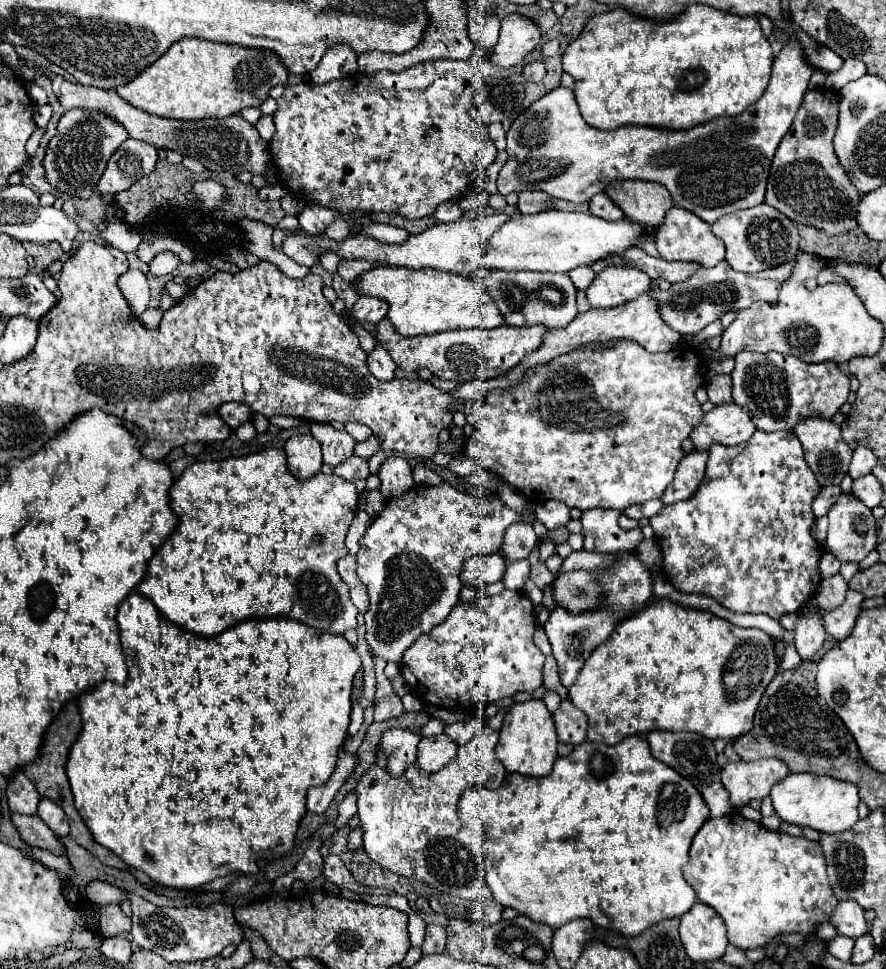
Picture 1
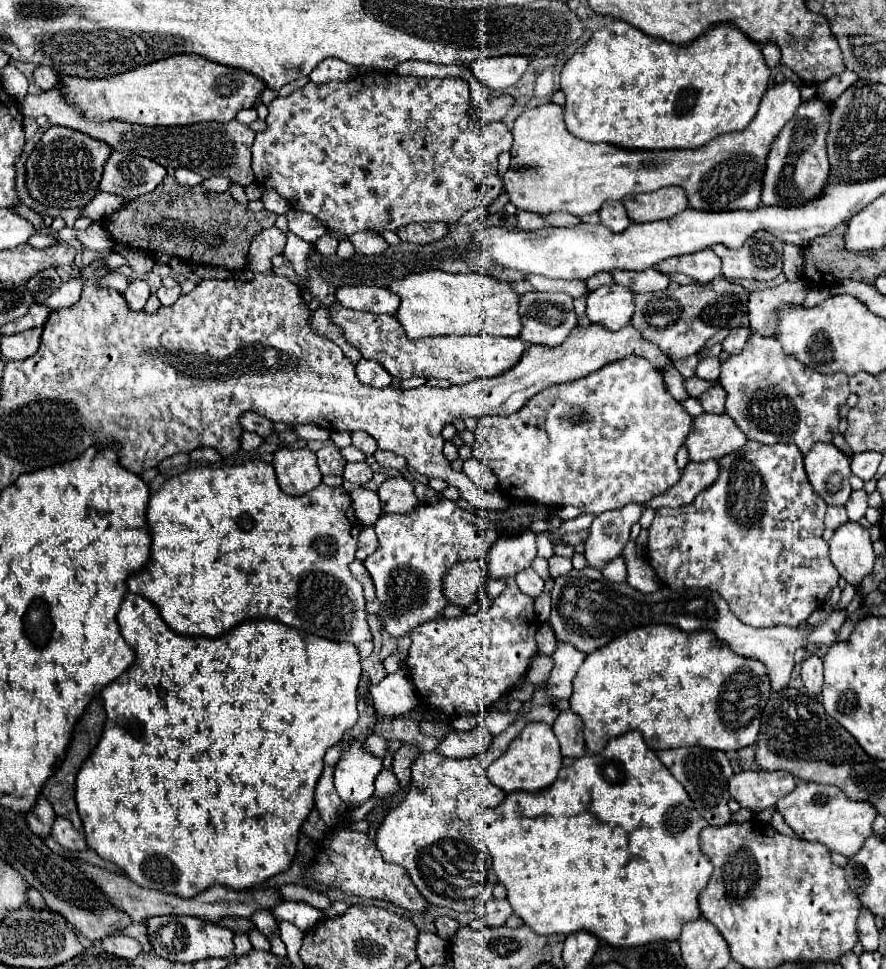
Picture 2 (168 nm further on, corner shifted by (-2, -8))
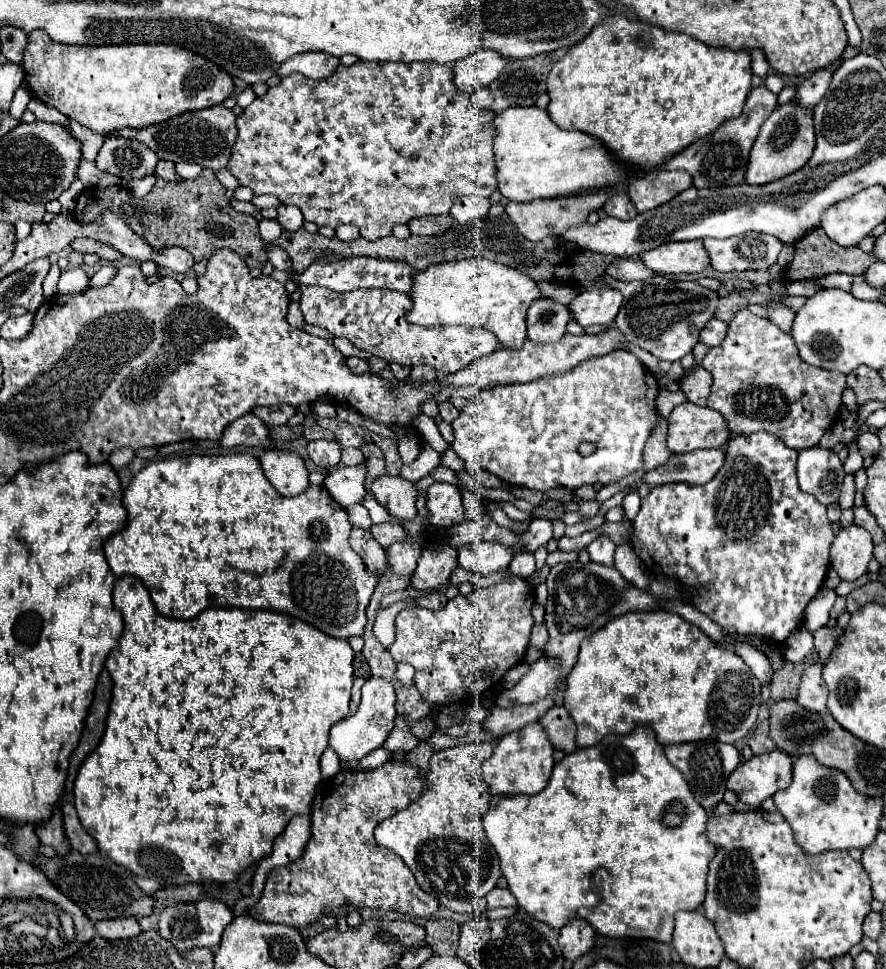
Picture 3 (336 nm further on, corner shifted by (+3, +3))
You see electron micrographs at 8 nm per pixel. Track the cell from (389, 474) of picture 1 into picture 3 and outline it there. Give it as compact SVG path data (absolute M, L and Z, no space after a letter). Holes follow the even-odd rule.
M381 476L373 482L371 492L375 500L397 520L413 520L417 516L415 500L417 488L415 484L399 478L399 476Z

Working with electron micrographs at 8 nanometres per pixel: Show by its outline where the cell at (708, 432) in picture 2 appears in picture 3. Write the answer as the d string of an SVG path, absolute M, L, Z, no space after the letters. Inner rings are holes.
M683 402L669 414L669 452L691 452L697 448L723 448L729 440L727 420L713 408Z

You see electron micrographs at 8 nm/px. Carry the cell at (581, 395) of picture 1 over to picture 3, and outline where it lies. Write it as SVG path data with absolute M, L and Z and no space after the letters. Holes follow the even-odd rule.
M613 350L601 358L589 358L589 362L581 362L581 366L567 370L565 374L547 374L545 378L527 384L481 390L461 410L459 418L451 422L455 434L451 448L463 460L463 470L471 474L491 472L511 486L541 492L555 486L571 490L583 484L607 486L643 466L643 448L659 416L655 408L657 392L659 386L655 376L645 370L637 356L625 350ZM583 440L593 440L597 444L595 454L579 454L577 448Z

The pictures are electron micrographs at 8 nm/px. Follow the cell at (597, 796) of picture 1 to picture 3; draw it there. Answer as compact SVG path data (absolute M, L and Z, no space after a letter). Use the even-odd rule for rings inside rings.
M637 726L631 734L623 734L623 736L611 734L611 736L605 736L599 746L581 748L581 750L565 756L561 762L555 764L547 788L535 796L493 796L489 812L483 818L483 828L501 858L501 872L509 882L509 890L517 898L519 908L523 908L533 918L537 918L553 928L561 928L571 920L569 914L573 914L573 916L587 920L601 936L651 938L651 940L669 944L671 936L673 936L675 912L677 910L697 910L701 906L701 902L705 900L707 866L715 854L715 846L707 840L707 834L705 834L707 820L709 820L709 814L705 812L705 808L699 802L695 802L683 774L673 764L669 764L665 752L663 752L663 746L655 738L653 728Z

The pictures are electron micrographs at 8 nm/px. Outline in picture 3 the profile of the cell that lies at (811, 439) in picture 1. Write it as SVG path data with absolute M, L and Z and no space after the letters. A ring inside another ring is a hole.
M813 446L799 452L797 476L803 492L815 496L823 506L837 504L843 484L843 464L831 450Z

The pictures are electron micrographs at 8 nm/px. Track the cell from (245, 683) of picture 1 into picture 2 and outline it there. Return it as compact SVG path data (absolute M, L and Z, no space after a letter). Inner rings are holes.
M128 593L122 601L122 607L120 607L120 613L118 613L118 625L120 625L120 633L124 637L124 641L132 647L132 651L136 653L136 661L134 665L122 673L122 679L116 679L112 681L110 685L106 685L100 693L102 697L102 705L104 705L104 711L106 711L106 725L104 725L104 731L102 731L102 737L96 745L96 749L90 753L90 757L84 761L82 769L78 771L78 777L76 777L76 803L78 803L78 813L80 813L80 819L84 823L84 835L86 835L86 843L90 849L94 849L102 859L106 861L112 861L116 863L120 869L124 869L124 873L136 881L138 885L142 887L148 887L148 889L156 889L156 891L162 891L162 893L170 893L170 895L178 895L178 897L194 897L214 885L226 885L230 889L236 889L236 891L242 891L242 889L248 889L252 885L258 885L258 883L264 883L266 879L282 873L282 871L288 871L294 857L296 857L296 843L298 843L298 835L300 835L300 827L302 823L306 821L308 813L312 811L314 807L314 787L320 779L320 773L322 773L322 767L324 767L324 755L326 751L340 743L346 735L346 731L350 731L354 727L354 723L358 721L358 711L356 711L356 689L358 689L358 681L360 681L360 655L358 655L358 649L350 643L334 643L334 641L328 641L328 639L322 639L322 637L316 637L316 635L306 635L302 631L296 631L292 627L286 627L282 623L276 623L276 621L268 621L268 619L250 619L246 623L240 623L238 627L230 629L228 633L216 637L216 639L208 639L208 637L186 637L186 635L178 635L174 633L160 617L158 609L144 597L140 595L132 595Z

